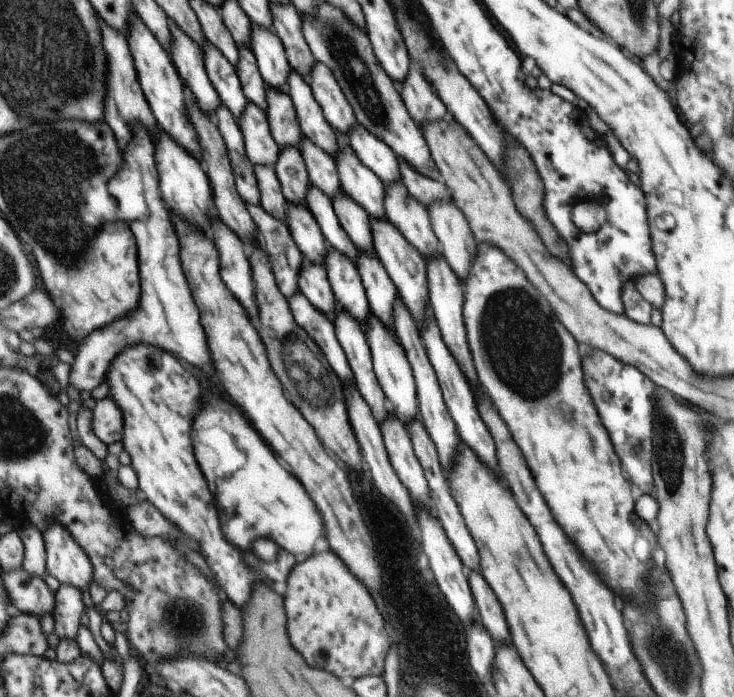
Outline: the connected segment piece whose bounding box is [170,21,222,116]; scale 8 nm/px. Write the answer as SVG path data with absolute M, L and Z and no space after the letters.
M171 21L172 59L187 86L188 94L210 116L222 104L221 97L209 78L203 48L175 22Z

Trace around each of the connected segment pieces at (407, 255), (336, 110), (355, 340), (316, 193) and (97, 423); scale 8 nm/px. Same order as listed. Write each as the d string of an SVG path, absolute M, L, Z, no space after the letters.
M386 218L370 219L370 231L372 238L372 250L380 260L386 273L389 275L391 282L397 289L397 297L399 297L408 311L412 314L418 330L427 317L428 309L428 288L426 281L426 262L424 258L417 252L417 249L403 238L403 235L391 224Z
M315 62L309 71L307 83L329 126L335 132L347 135L356 118L333 73L323 63Z
M335 308L331 318L337 342L341 345L353 382L363 400L369 406L373 418L379 422L389 412L387 400L372 369L367 341L359 324L346 310Z
M309 183L305 193L304 204L316 220L327 245L343 253L344 257L351 259L356 266L356 246L339 224L330 198L323 194L319 188Z
M109 395L96 403L92 413L93 430L106 445L122 442L126 427L124 414Z

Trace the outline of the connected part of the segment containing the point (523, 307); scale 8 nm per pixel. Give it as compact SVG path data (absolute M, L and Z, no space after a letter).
M487 246L481 254L476 254L471 261L468 273L463 280L465 284L465 300L462 302L462 319L466 332L466 341L468 344L469 354L472 360L473 368L476 372L476 380L481 386L481 390L490 398L495 408L501 408L501 416L505 416L505 424L509 424L509 428L513 428L513 436L517 436L517 444L521 444L521 452L525 452L525 460L529 460L529 468L533 468L533 472L537 472L537 484L541 484L541 492L545 492L545 496L549 496L549 508L553 508L553 512L557 512L557 520L561 520L561 528L565 528L565 532L569 532L569 536L573 536L573 540L577 540L577 544L581 544L581 548L585 548L585 556L589 556L589 560L593 560L593 564L597 564L597 572L601 572L601 576L605 576L605 580L609 580L609 588L613 590L621 590L631 592L629 596L637 596L637 600L645 600L645 582L643 582L643 574L653 566L653 562L649 558L639 560L633 554L631 544L635 542L651 542L655 540L651 536L651 530L643 524L643 520L639 520L633 514L633 499L631 498L631 490L627 480L621 476L621 468L619 468L619 460L611 448L609 436L605 432L605 428L599 422L599 416L595 412L595 406L587 394L587 388L583 384L583 372L581 372L581 364L579 364L579 352L577 352L577 344L571 338L571 334L567 330L563 330L563 326L557 322L557 318L553 316L547 300L527 282L525 274L521 268L517 268L499 248L495 246Z

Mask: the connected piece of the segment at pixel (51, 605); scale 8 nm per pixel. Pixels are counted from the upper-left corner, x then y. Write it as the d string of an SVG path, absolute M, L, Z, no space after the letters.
M25 567L5 571L2 568L2 579L15 612L42 617L56 614L56 592L49 588L43 577L31 574Z

